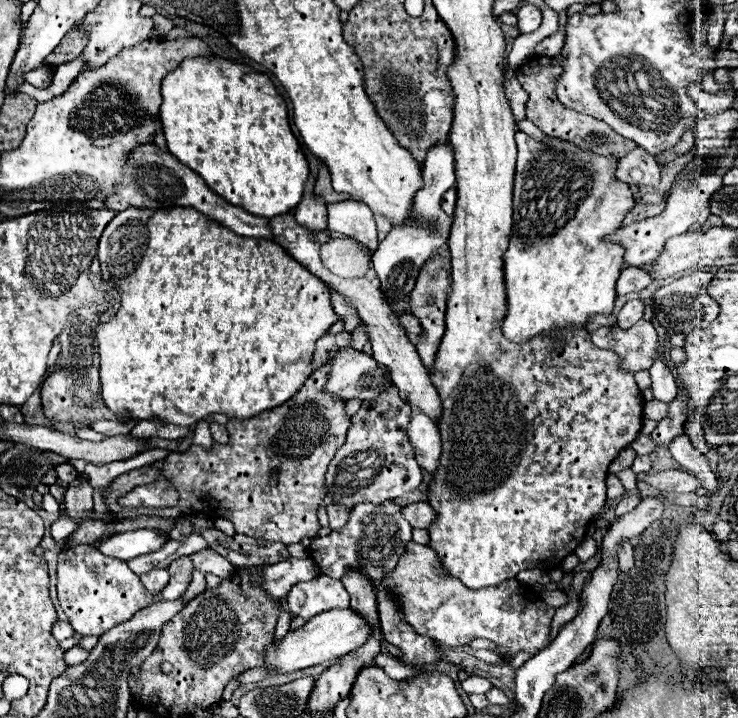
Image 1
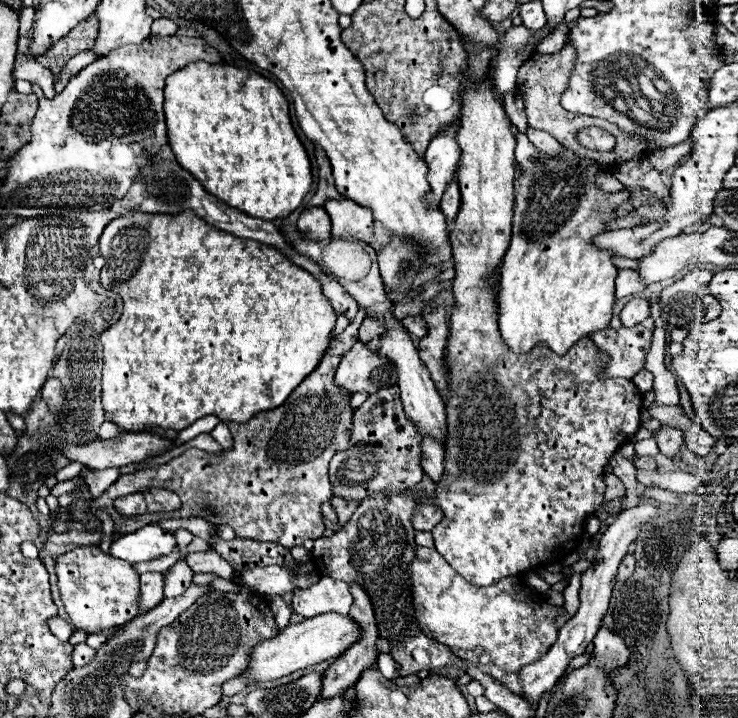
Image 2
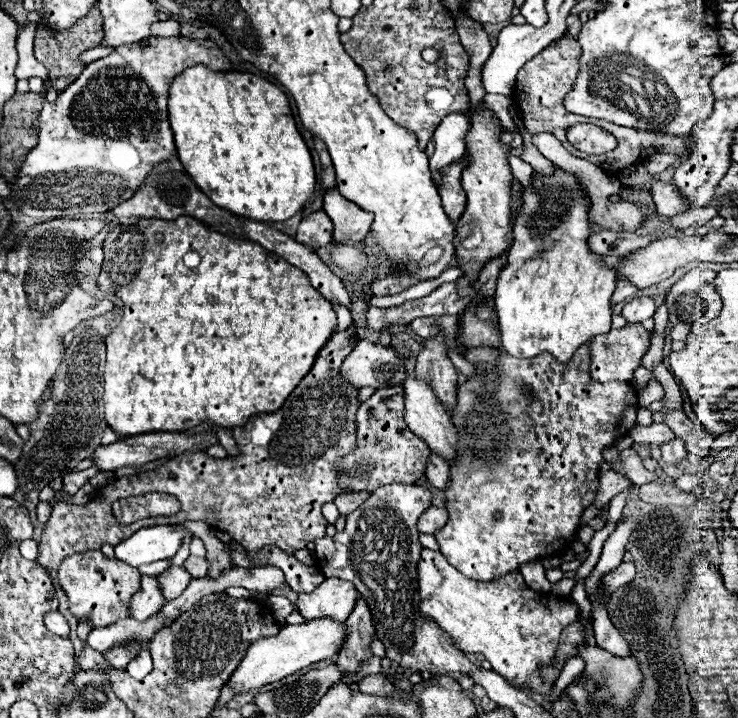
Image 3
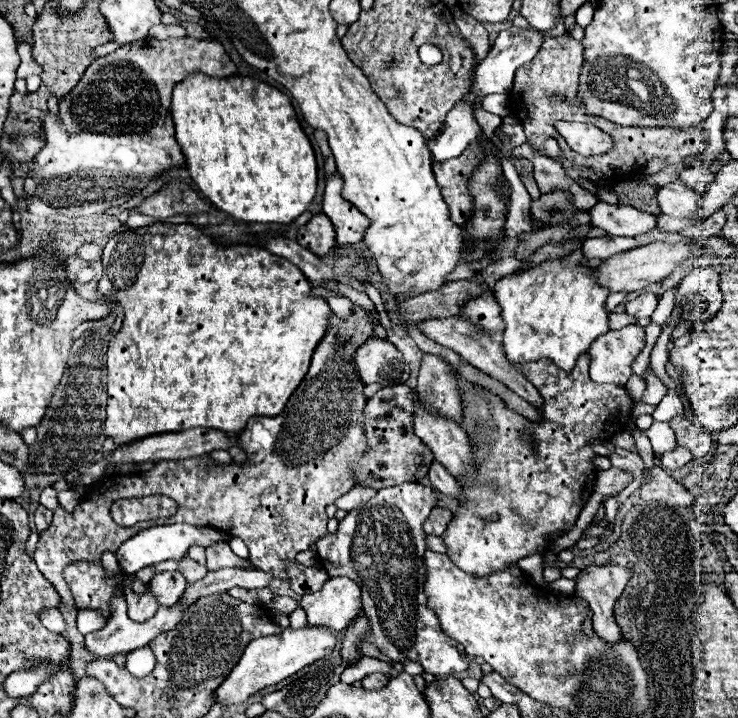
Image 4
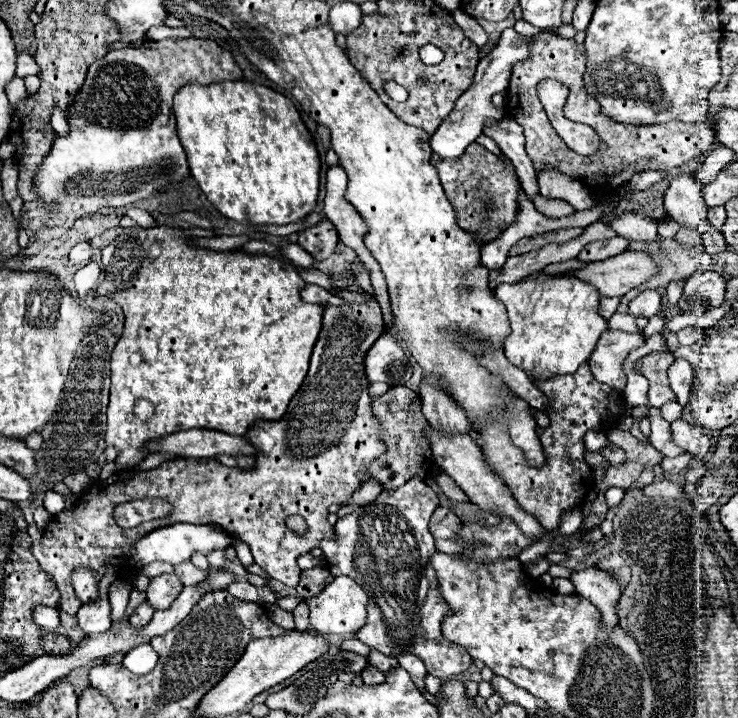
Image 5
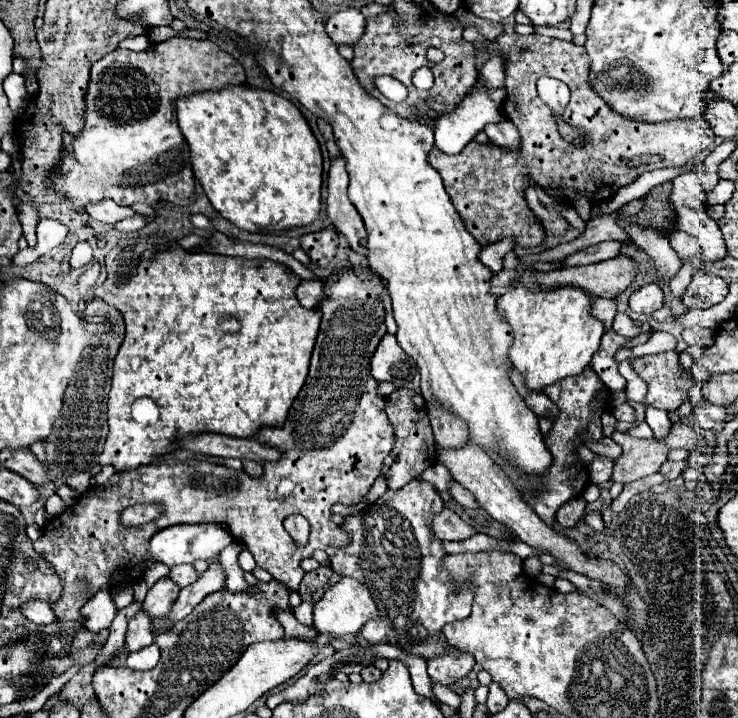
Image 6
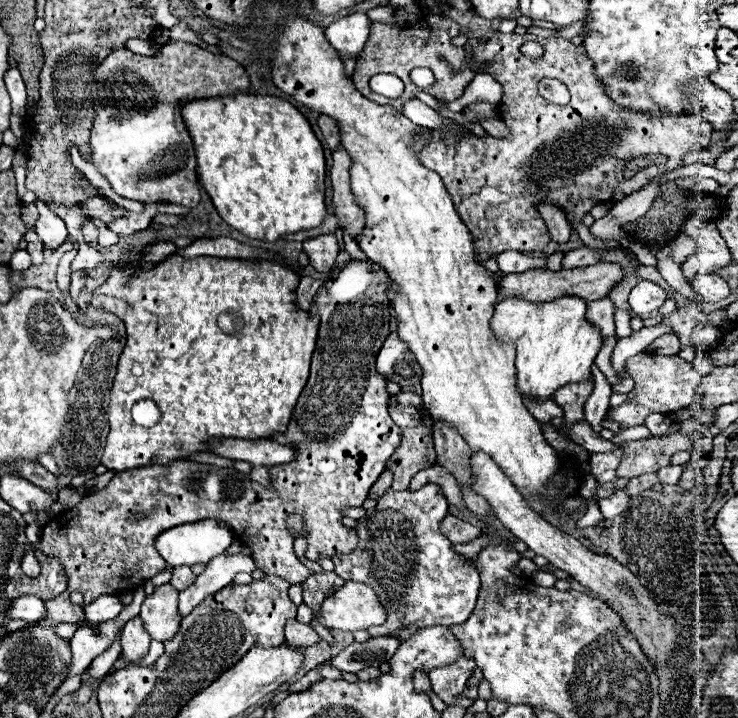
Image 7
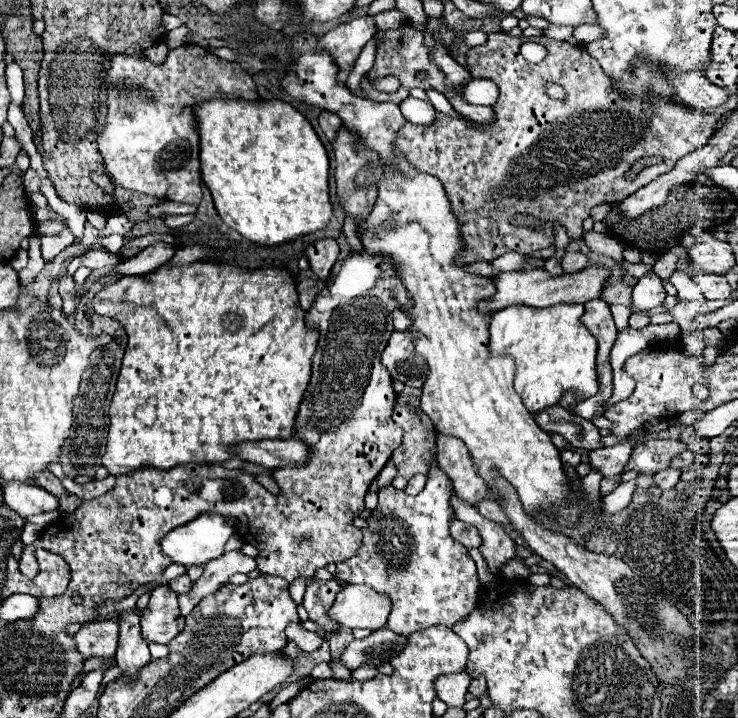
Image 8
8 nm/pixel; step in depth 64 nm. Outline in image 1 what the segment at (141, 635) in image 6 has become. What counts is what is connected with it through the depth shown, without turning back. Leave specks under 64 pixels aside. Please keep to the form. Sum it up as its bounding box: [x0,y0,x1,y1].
[140,568,170,592]

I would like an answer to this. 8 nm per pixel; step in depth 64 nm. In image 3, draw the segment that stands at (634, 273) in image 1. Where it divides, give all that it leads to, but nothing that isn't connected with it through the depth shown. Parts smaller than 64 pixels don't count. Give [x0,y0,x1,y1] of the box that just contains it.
[612,278,638,306]

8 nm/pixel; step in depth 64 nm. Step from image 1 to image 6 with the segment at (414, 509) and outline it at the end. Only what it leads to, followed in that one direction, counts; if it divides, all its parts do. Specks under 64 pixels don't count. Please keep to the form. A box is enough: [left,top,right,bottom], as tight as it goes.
[432,508,476,540]

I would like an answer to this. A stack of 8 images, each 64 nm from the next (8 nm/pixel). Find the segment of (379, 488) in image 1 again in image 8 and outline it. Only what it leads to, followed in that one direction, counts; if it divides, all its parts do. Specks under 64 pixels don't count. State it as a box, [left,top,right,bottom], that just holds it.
[392,396,436,490]

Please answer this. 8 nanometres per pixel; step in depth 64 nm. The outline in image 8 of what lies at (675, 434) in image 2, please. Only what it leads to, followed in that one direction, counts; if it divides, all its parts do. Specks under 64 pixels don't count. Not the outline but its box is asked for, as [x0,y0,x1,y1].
[654,468,682,490]

